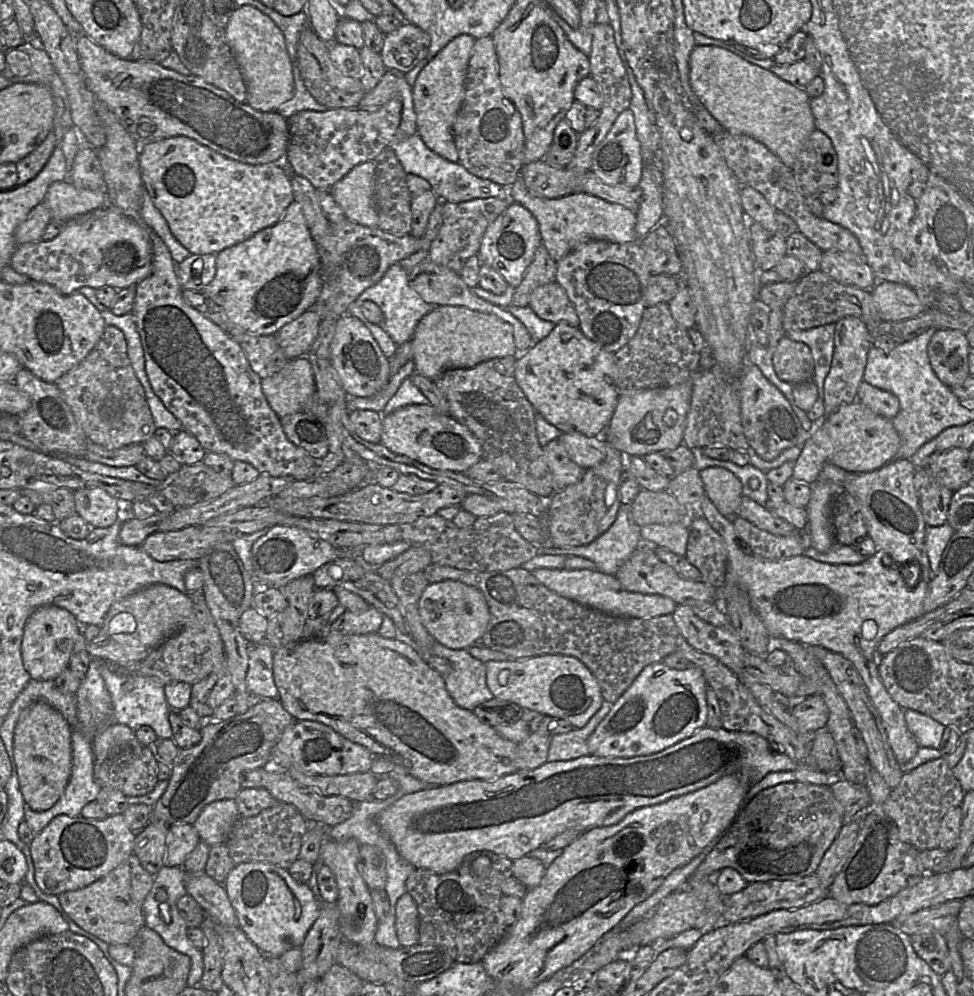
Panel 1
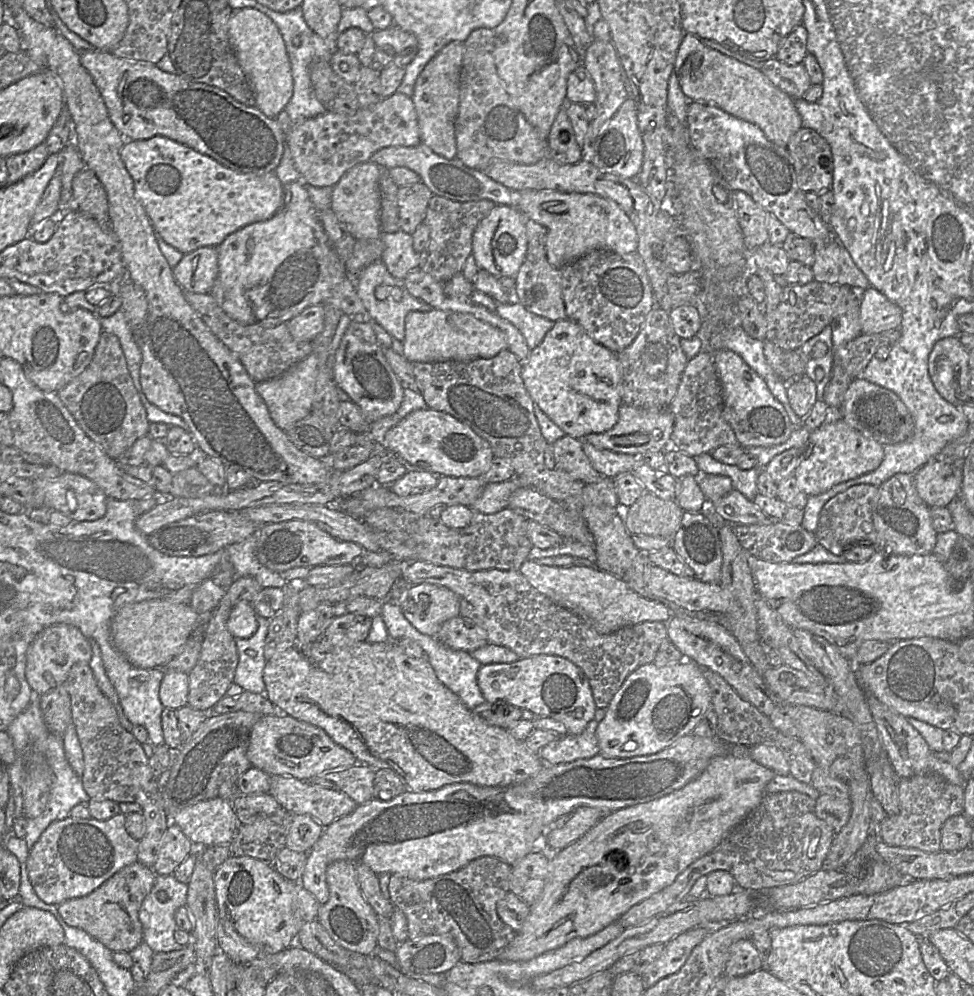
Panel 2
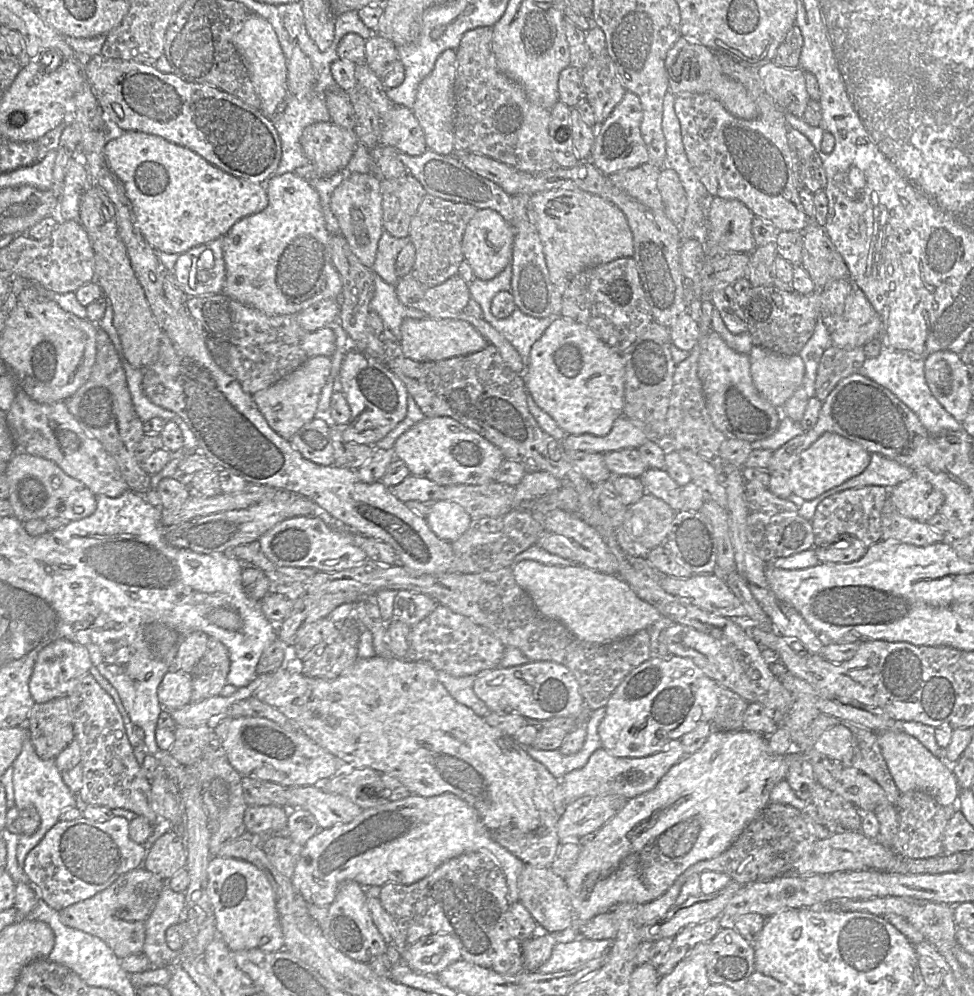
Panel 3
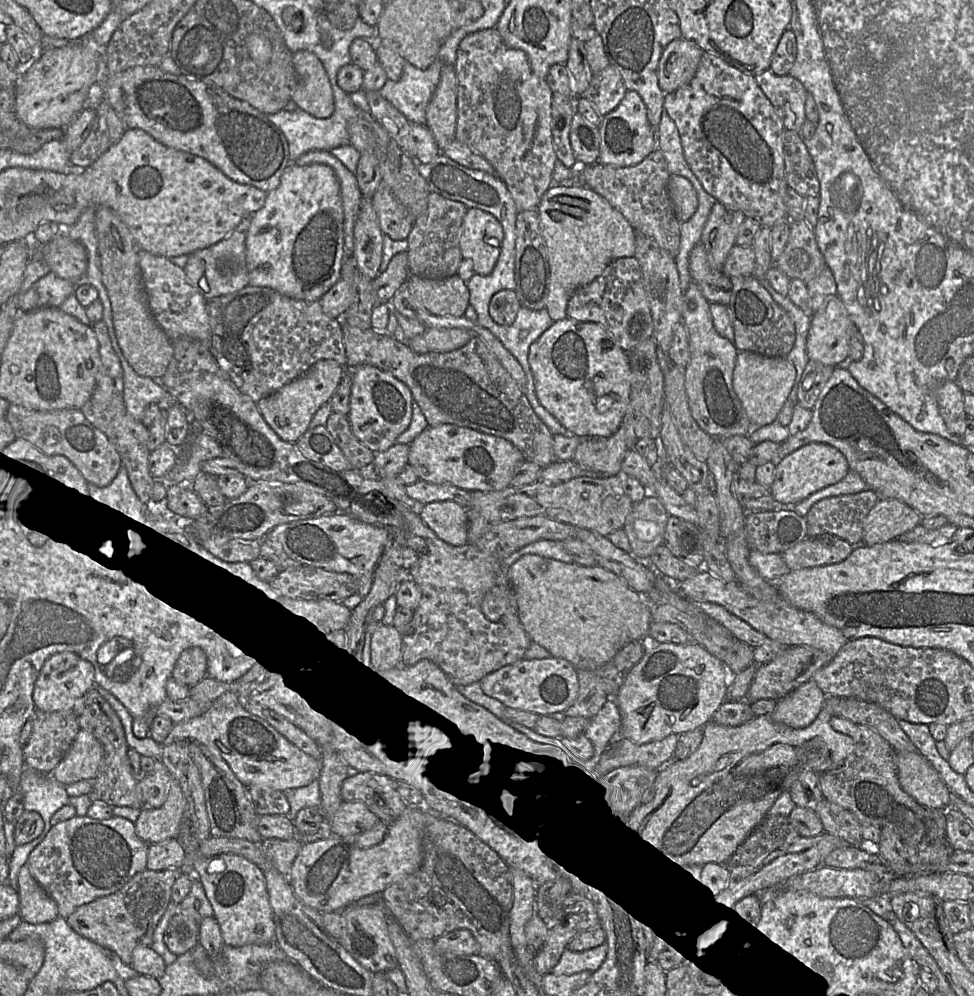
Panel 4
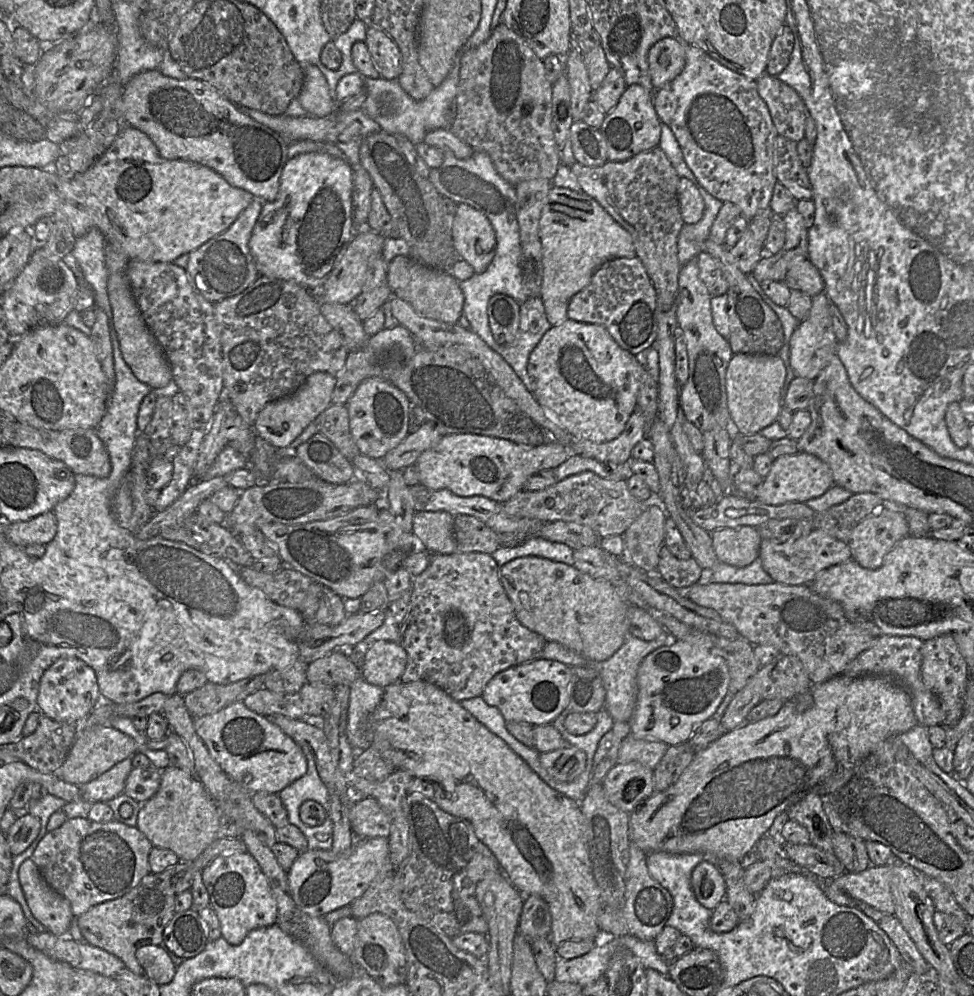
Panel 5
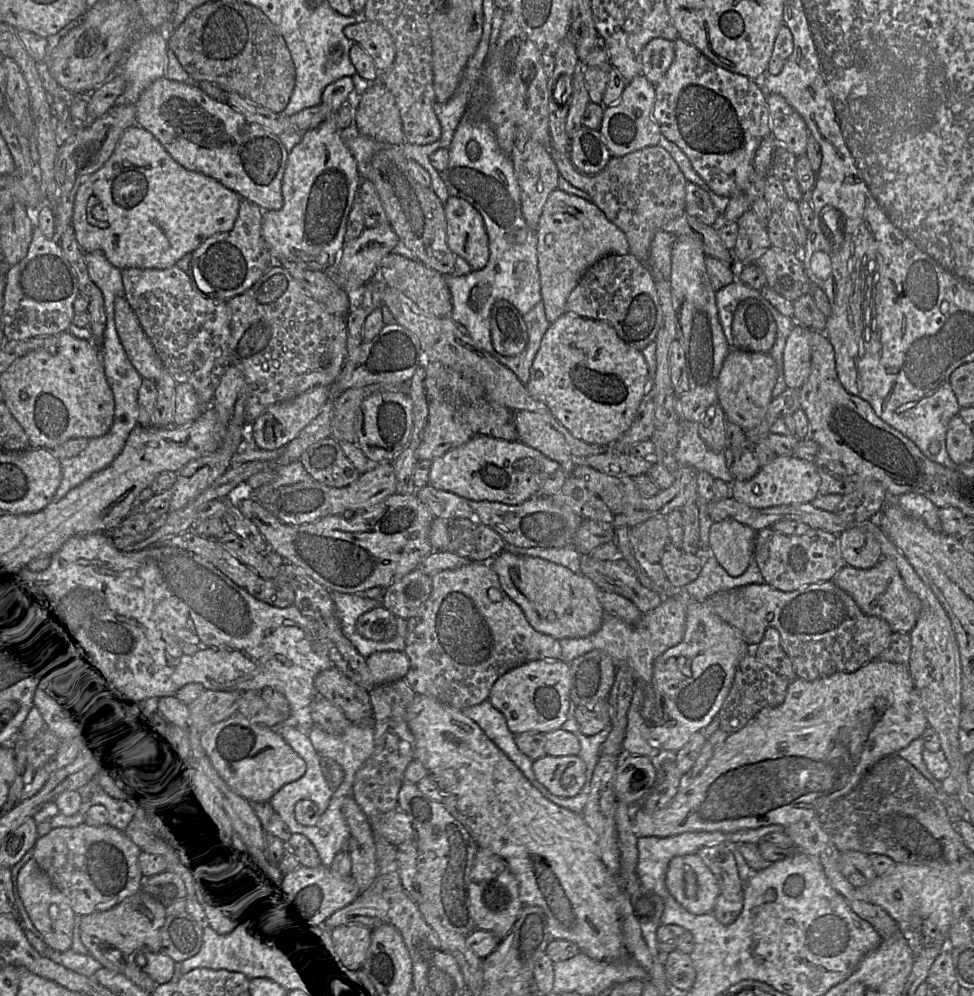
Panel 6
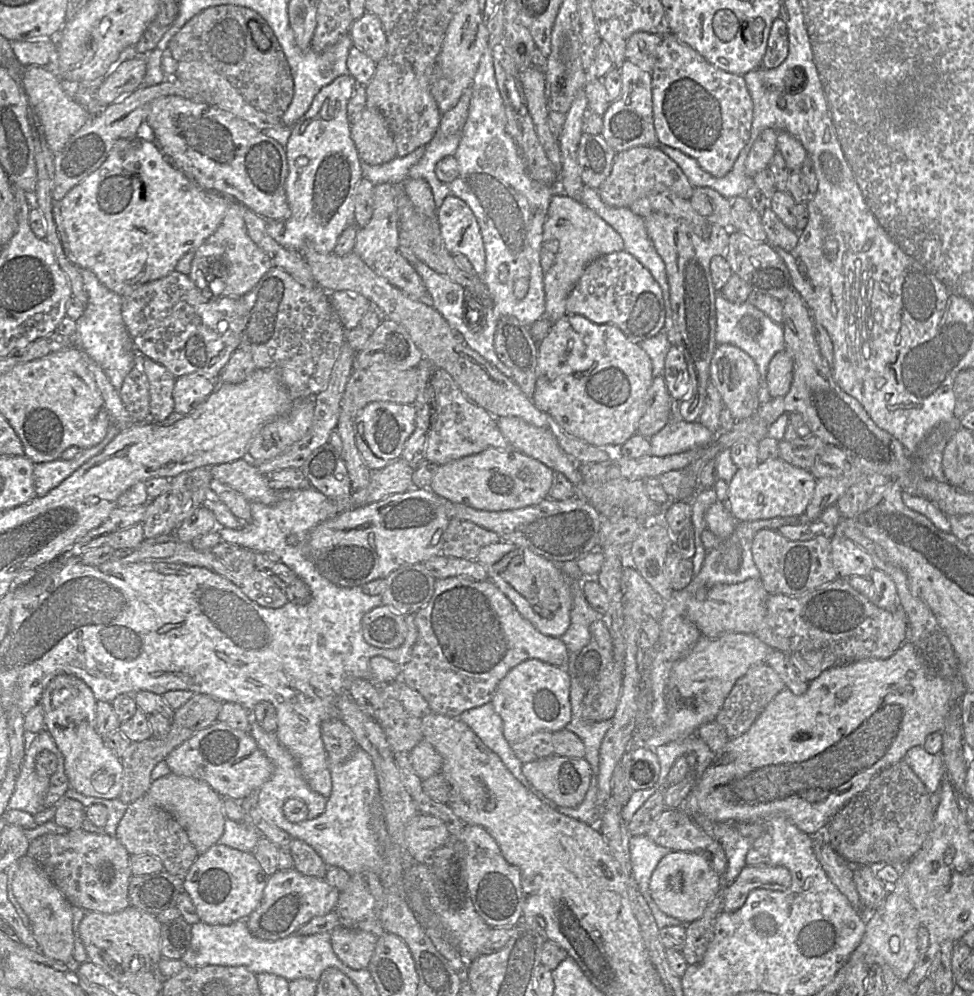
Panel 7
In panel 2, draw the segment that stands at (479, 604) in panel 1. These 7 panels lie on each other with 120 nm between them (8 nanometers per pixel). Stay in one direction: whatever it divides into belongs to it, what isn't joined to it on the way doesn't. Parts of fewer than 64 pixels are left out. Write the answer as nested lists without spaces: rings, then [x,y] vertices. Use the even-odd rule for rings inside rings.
[[[428,583],[412,585],[398,598],[405,618],[422,634],[435,637],[441,625],[459,616],[458,596],[450,589]]]

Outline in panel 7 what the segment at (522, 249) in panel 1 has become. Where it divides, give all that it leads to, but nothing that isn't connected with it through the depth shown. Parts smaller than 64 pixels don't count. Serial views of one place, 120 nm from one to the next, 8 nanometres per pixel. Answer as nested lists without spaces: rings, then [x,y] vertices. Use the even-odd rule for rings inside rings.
[[[448,195],[436,219],[444,246],[449,253],[465,255],[476,275],[485,272],[485,248],[478,221],[469,206],[460,198]]]

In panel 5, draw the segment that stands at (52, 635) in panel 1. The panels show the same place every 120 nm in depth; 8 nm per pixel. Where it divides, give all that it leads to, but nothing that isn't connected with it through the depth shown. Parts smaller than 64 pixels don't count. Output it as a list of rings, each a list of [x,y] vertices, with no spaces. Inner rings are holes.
[[[61,657],[43,673],[37,697],[37,709],[55,721],[76,723],[102,702],[95,671],[75,657]]]

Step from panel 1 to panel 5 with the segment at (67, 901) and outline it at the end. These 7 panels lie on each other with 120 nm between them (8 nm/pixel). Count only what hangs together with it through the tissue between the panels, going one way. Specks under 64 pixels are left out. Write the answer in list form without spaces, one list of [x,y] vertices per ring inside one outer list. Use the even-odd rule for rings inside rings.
[[[176,864],[159,873],[150,872],[125,895],[95,905],[77,917],[84,941],[118,957],[134,974],[145,975],[136,958],[136,950],[141,946],[163,944],[164,929],[176,913],[174,905],[177,894],[171,879],[178,872]]]

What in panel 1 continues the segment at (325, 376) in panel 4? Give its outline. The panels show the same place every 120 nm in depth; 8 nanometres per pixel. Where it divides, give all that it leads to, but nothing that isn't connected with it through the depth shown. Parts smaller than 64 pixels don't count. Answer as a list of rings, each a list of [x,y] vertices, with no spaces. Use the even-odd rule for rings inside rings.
[[[306,356],[290,359],[278,372],[262,379],[261,388],[279,418],[306,411],[315,392],[312,365]]]

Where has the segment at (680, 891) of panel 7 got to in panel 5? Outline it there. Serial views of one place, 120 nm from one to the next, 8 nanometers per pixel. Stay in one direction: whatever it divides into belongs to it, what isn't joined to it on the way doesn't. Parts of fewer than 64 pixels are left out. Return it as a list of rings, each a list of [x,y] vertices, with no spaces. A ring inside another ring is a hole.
[[[703,859],[694,868],[691,886],[698,902],[711,911],[726,895],[725,880],[714,860]]]

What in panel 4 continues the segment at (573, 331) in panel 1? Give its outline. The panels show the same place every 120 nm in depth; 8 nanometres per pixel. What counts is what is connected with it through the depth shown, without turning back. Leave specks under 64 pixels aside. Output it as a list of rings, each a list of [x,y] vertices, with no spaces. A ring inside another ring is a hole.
[[[567,317],[553,322],[531,344],[528,363],[539,403],[566,429],[566,434],[579,438],[607,438],[618,430],[629,405],[631,370],[626,352],[614,343],[614,339],[601,325]],[[605,341],[611,341],[612,346],[604,348]]]

